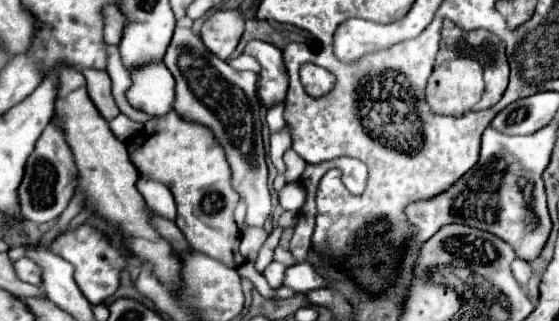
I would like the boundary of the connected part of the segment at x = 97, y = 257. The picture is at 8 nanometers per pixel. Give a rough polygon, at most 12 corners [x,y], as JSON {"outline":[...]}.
{"outline":[[82,224],[50,252],[74,266],[90,304],[120,286],[128,256],[98,228]]}

